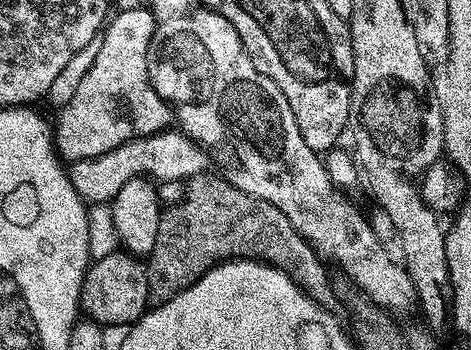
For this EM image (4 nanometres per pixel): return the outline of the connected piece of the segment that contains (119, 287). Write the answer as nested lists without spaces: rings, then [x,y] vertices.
[[[125,250],[93,261],[82,279],[82,293],[78,303],[85,319],[95,320],[107,329],[118,328],[121,324],[133,326],[148,311],[151,303],[146,264]]]

